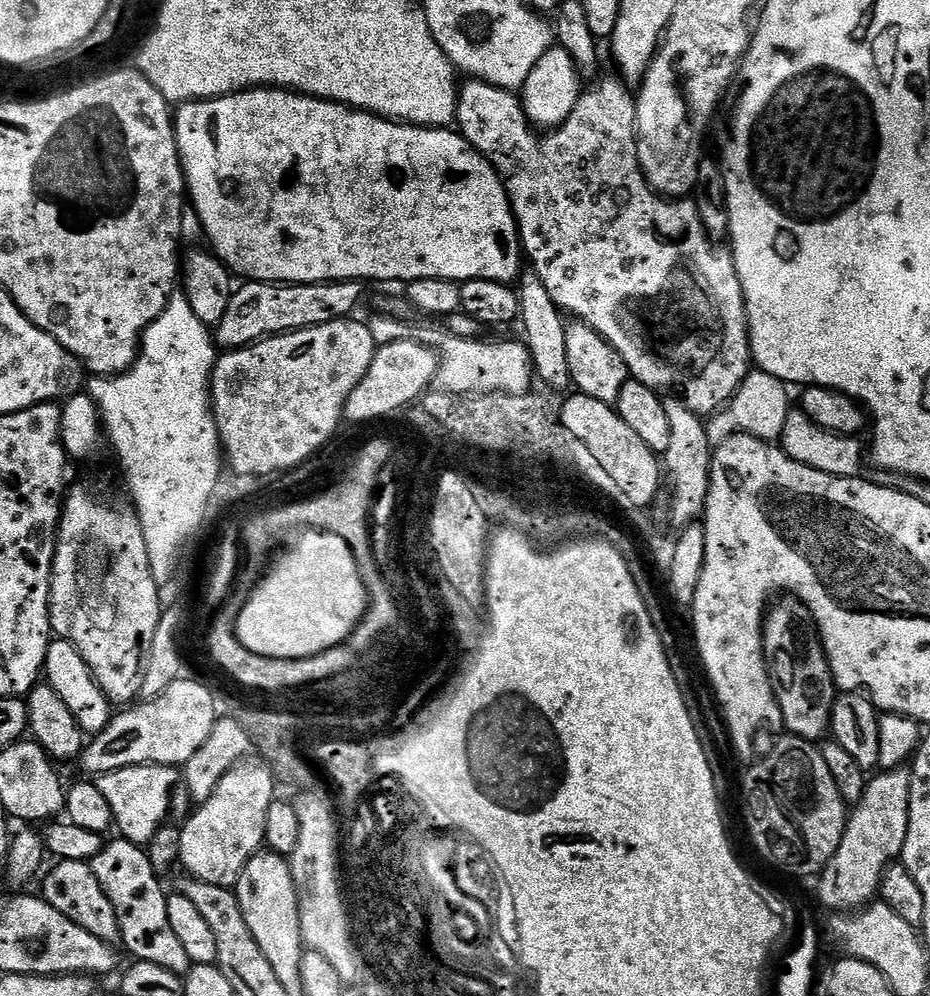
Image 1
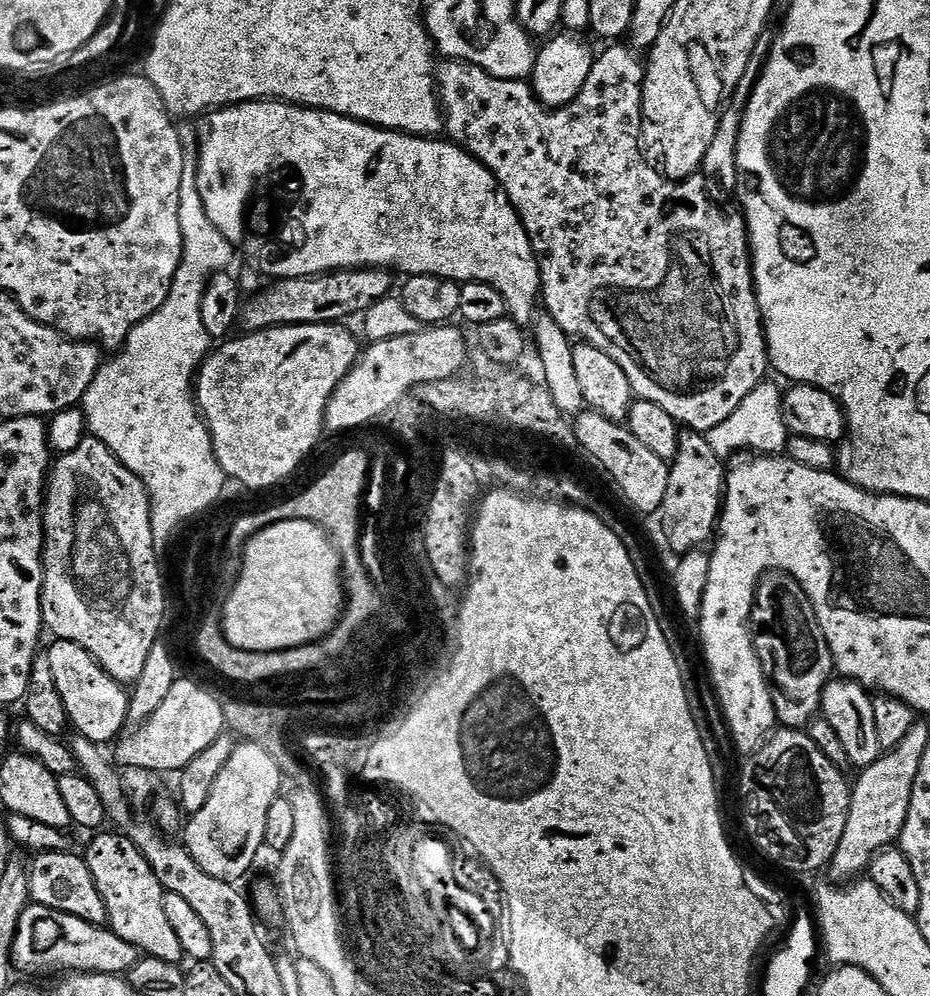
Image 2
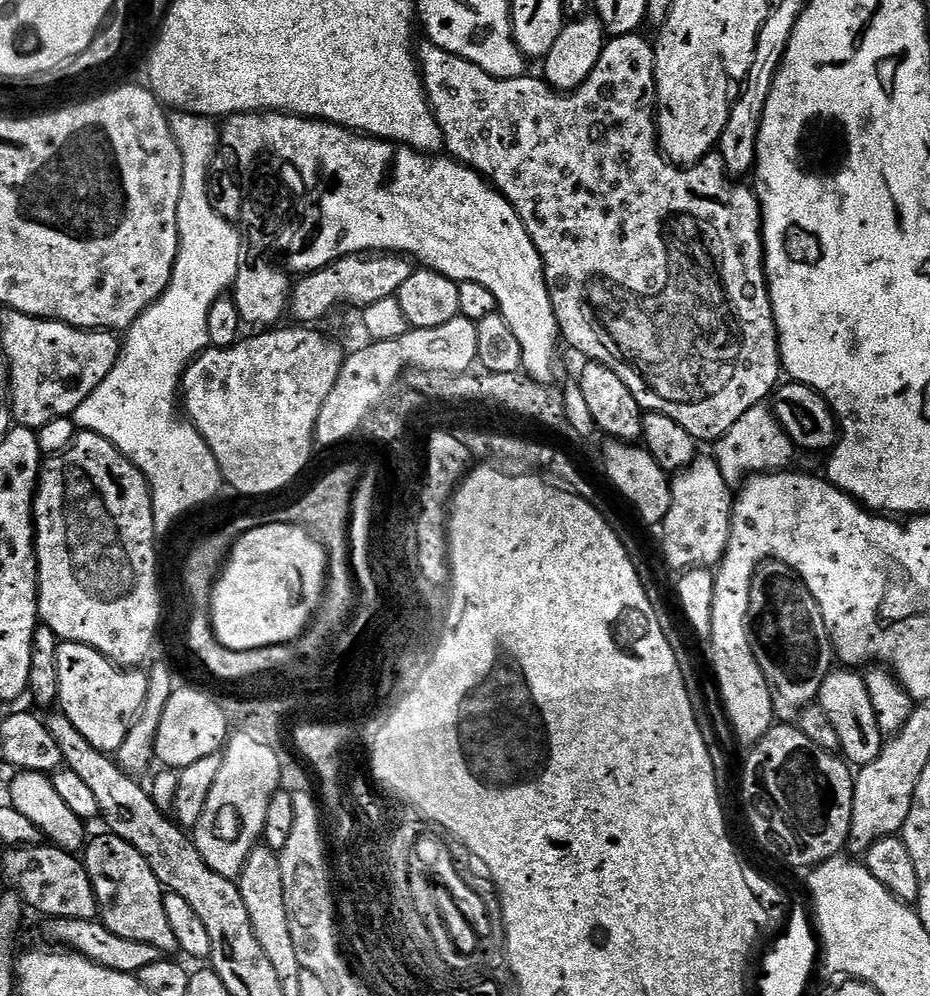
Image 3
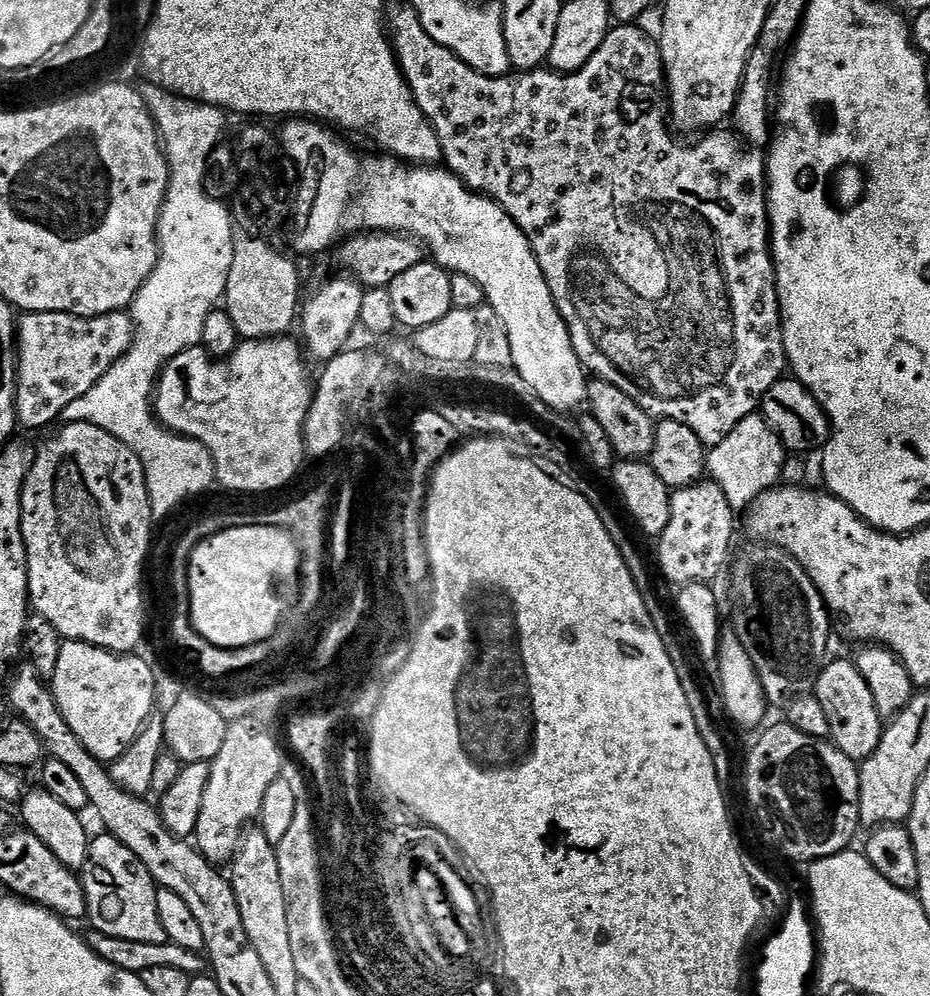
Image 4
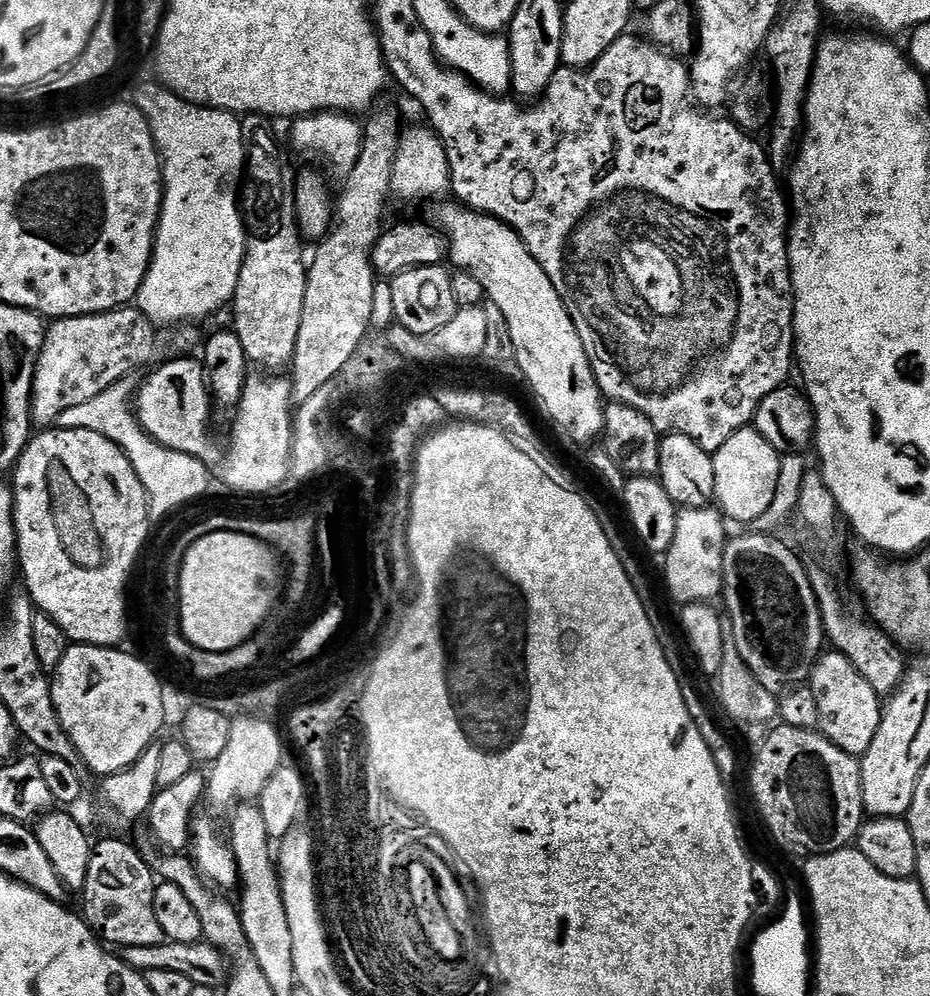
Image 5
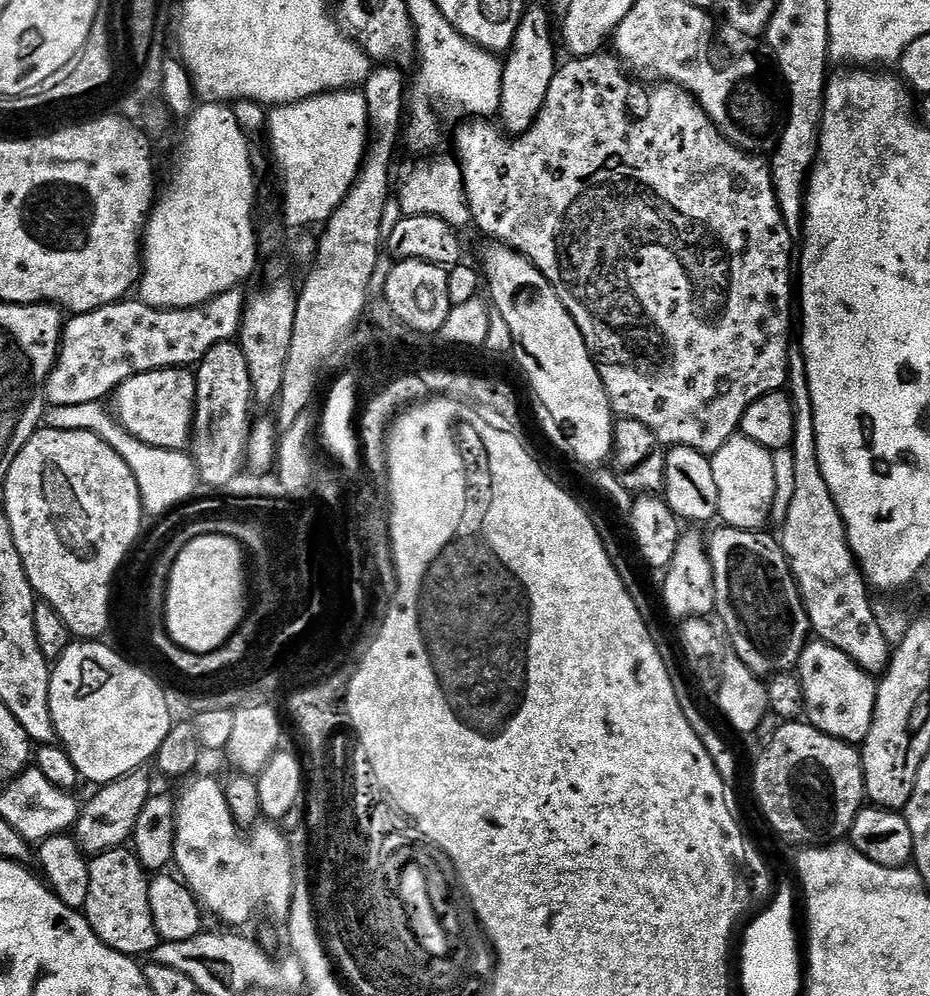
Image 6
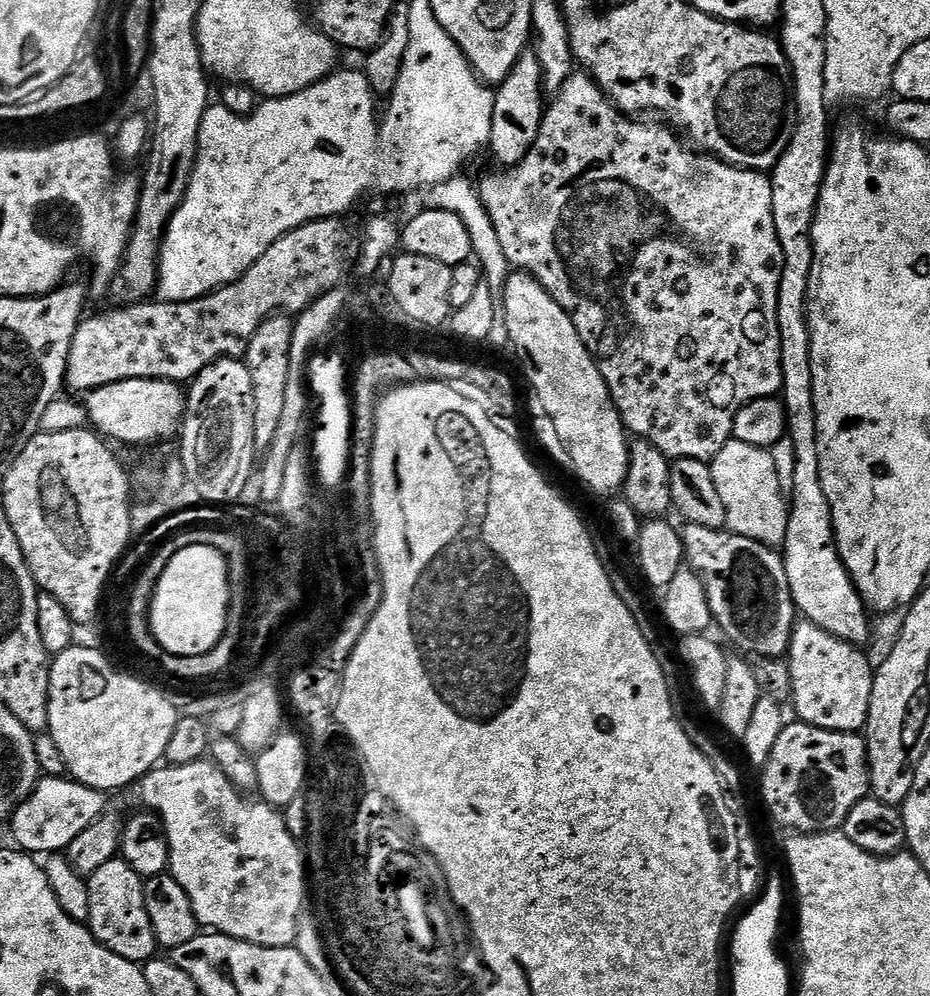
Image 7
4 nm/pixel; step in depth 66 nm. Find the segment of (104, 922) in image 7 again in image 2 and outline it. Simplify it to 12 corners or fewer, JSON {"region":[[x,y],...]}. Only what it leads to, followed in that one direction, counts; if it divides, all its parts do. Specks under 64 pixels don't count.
{"region":[[93,835],[88,869],[107,927],[180,964],[164,887],[127,836]]}

